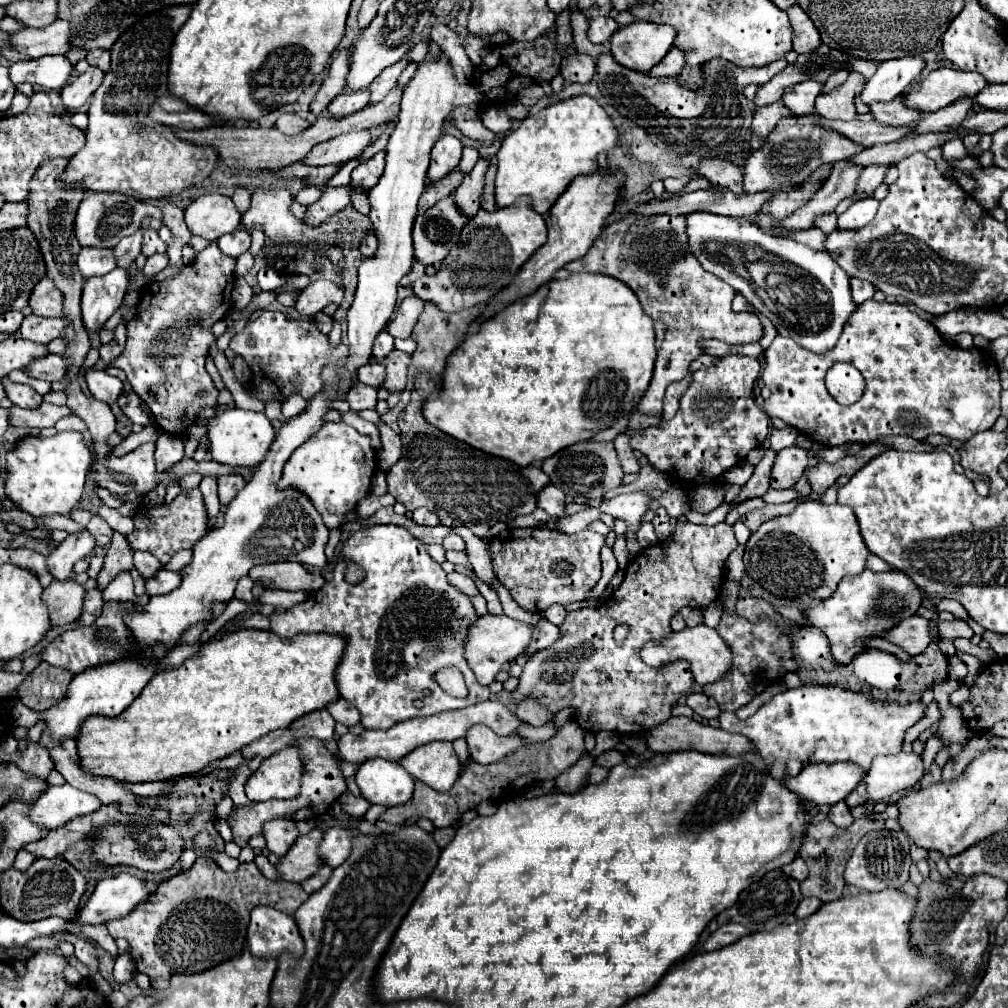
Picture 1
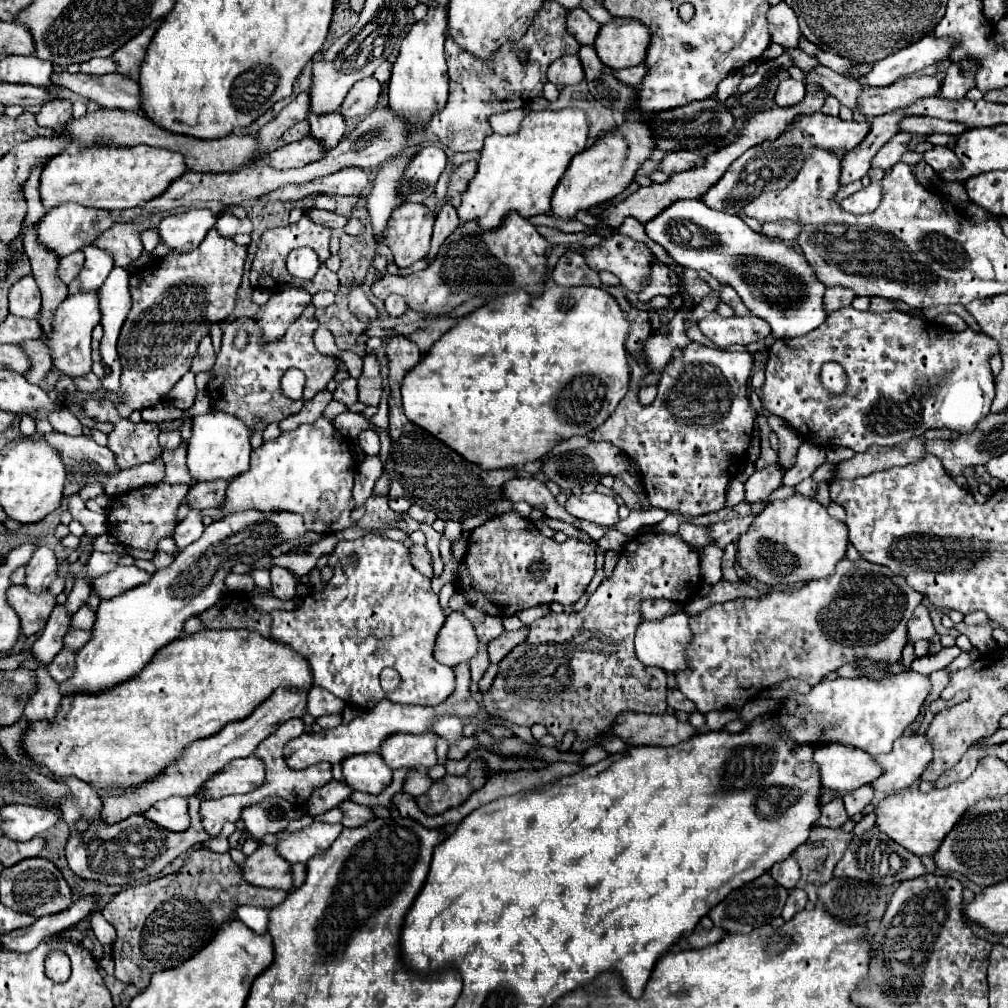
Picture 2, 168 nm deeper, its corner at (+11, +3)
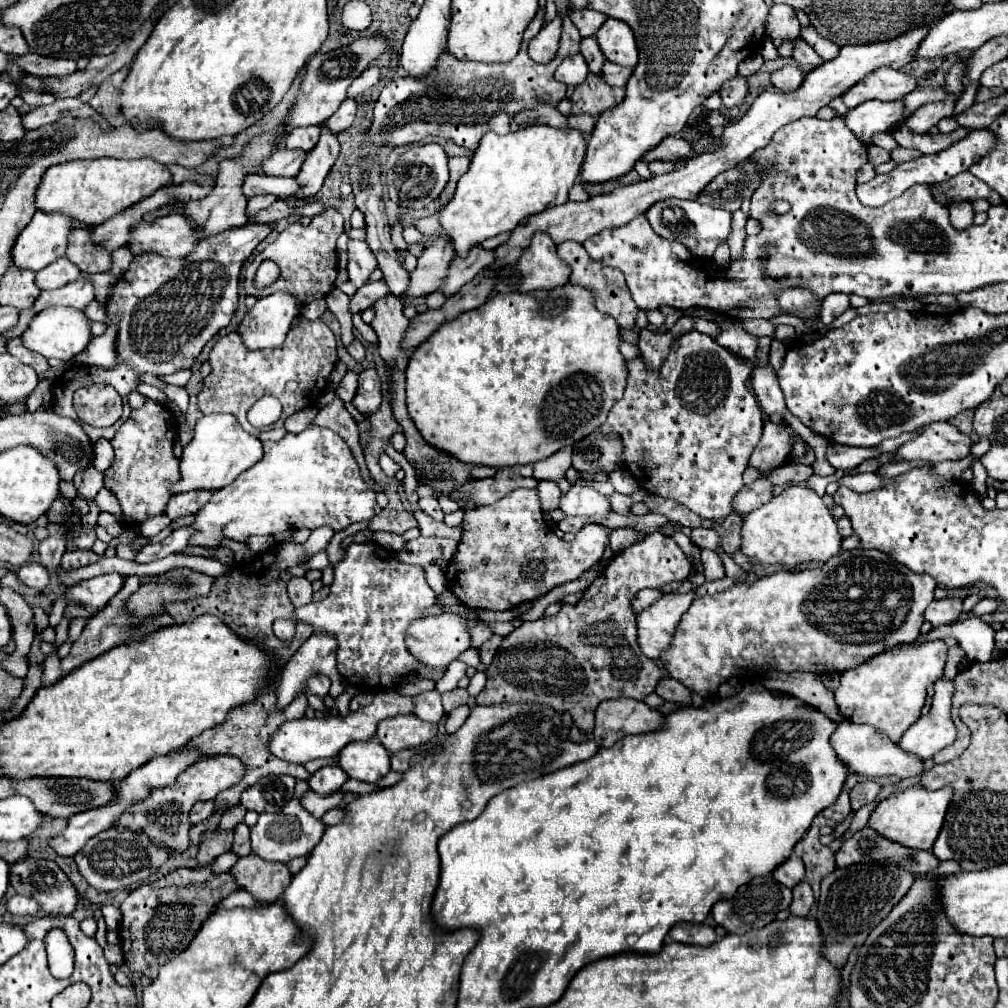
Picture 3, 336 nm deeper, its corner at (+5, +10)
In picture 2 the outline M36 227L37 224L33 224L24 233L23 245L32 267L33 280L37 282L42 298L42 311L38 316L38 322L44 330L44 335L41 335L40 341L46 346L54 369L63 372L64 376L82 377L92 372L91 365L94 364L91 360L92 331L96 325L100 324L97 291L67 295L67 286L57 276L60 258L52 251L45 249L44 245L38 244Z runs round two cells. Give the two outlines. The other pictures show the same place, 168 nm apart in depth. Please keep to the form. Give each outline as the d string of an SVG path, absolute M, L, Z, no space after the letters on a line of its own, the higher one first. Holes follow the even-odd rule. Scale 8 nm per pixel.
M33 224L23 236L25 254L28 255L32 267L32 277L37 282L42 298L42 311L38 316L44 334L50 332L50 317L60 303L67 298L68 288L60 277L57 276L57 268L60 258L45 249L44 245L38 244L37 224Z
M97 291L92 293L78 292L69 295L55 309L50 317L50 332L41 335L40 341L48 350L50 361L54 369L63 372L64 376L82 377L92 372L92 331L96 325L100 324L100 314L98 308Z

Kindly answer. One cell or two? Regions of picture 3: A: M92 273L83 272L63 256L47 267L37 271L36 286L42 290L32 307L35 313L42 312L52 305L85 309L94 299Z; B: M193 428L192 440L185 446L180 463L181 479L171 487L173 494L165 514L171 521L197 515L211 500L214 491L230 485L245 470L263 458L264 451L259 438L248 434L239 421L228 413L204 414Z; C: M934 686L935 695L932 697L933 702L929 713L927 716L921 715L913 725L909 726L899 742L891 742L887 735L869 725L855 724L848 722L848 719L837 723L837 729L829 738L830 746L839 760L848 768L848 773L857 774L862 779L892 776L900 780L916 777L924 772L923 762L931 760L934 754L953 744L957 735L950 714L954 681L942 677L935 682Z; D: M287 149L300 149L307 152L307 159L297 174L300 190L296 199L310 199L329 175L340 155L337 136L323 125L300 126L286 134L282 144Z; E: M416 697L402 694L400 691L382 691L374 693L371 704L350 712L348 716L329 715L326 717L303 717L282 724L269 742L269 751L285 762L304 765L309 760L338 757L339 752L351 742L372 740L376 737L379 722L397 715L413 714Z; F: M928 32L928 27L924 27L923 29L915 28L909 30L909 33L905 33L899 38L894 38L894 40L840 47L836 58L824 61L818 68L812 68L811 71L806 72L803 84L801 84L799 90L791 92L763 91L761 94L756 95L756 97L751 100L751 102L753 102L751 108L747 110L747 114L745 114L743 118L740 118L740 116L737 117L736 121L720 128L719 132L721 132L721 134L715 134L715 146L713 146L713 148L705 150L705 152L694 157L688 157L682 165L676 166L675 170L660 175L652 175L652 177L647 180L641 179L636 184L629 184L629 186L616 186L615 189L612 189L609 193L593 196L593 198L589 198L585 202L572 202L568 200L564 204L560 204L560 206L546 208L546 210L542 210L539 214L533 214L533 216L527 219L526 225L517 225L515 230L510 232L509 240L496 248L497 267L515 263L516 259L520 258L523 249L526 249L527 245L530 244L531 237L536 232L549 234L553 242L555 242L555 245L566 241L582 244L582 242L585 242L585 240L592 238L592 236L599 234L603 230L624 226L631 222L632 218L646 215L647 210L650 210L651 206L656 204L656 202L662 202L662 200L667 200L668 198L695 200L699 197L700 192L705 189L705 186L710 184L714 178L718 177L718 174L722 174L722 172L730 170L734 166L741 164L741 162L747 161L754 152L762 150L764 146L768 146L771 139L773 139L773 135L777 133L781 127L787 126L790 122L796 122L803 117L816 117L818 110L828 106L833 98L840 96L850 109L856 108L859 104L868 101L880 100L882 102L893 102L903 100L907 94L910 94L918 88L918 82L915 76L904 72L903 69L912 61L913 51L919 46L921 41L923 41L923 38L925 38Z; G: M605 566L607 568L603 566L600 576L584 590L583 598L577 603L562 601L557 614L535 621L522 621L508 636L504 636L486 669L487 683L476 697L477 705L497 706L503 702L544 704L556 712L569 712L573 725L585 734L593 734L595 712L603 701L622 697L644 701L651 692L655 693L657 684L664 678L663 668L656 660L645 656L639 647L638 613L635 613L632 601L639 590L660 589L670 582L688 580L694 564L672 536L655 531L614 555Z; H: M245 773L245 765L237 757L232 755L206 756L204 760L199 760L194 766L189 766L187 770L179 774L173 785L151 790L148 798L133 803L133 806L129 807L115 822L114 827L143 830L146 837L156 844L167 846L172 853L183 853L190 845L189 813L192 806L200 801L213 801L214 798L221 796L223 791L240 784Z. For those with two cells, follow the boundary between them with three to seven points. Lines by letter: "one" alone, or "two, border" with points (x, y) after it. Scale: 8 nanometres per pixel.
A: two, border (81, 273), (76, 279), (67, 282), (57, 289), (42, 291)
B: two, border (213, 491), (211, 489), (190, 489), (173, 495)
C: two, border (895, 743), (906, 753), (910, 753), (923, 761)
D: two, border (321, 125), (318, 139), (308, 153)
E: one
F: two, border (902, 70), (888, 66), (875, 69), (840, 96)
G: one
H: one

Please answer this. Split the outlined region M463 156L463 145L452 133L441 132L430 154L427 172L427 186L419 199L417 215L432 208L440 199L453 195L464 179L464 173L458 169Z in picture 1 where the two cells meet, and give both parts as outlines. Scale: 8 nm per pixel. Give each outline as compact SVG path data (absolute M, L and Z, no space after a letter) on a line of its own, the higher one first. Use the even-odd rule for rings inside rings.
M441 132L437 137L430 154L427 172L429 181L436 181L458 167L463 156L463 145L452 133Z
M456 167L439 180L428 180L424 193L418 202L417 215L420 215L425 212L425 210L432 208L432 206L438 203L440 199L453 195L456 188L459 188L460 183L462 183L464 176L464 173Z

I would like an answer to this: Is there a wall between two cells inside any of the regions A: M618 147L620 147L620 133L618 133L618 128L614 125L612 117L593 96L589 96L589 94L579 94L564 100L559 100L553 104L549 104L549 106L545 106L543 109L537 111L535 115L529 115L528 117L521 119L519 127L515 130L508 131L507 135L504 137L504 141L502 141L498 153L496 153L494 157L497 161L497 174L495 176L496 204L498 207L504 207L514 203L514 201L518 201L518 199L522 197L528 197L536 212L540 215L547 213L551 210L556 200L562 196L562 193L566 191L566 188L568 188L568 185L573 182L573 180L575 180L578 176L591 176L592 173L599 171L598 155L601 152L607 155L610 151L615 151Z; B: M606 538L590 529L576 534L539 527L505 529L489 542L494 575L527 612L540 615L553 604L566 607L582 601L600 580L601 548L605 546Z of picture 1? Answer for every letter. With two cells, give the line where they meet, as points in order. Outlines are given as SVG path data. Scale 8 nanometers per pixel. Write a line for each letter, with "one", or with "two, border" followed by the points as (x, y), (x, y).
A: one
B: one

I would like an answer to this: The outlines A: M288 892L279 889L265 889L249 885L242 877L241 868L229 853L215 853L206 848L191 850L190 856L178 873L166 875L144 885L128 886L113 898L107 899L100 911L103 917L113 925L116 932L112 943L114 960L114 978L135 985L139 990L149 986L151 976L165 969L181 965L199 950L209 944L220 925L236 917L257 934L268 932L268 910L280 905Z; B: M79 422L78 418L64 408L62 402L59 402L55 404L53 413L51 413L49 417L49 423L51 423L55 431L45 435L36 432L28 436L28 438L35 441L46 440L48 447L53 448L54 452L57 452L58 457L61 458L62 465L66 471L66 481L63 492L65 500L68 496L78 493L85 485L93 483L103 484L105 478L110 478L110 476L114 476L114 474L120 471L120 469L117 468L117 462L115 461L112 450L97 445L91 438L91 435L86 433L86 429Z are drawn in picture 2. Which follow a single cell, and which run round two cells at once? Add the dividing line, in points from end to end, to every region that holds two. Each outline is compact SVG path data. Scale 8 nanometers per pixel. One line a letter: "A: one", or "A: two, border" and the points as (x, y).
A: two, border (267, 910), (262, 906), (242, 904), (234, 911), (235, 916)
B: two, border (55, 431), (70, 435), (85, 433)

